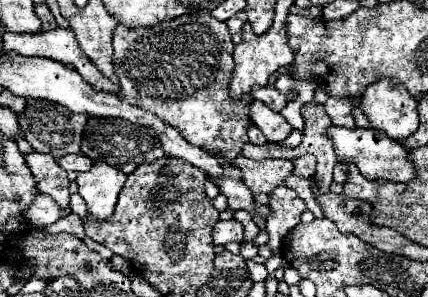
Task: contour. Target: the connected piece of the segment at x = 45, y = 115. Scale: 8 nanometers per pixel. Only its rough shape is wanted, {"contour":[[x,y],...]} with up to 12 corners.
{"contour":[[26,100],[26,142],[56,160],[78,152],[88,114]]}

